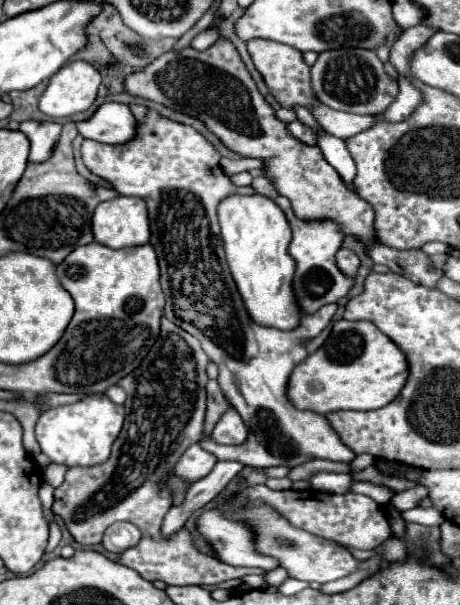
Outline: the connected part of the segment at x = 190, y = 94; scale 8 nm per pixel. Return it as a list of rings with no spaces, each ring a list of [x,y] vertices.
[[[219,38],[203,52],[191,46],[179,52],[165,52],[145,70],[129,74],[123,82],[123,90],[131,96],[159,102],[171,110],[199,118],[231,152],[245,158],[261,158],[265,176],[281,196],[289,198],[299,218],[333,218],[341,222],[341,228],[349,236],[357,236],[369,244],[369,256],[375,264],[385,264],[391,272],[429,288],[435,288],[435,282],[443,276],[421,250],[395,250],[377,240],[373,230],[373,208],[343,184],[341,176],[327,164],[317,146],[307,146],[291,136],[287,124],[275,116],[271,104],[259,94],[255,80],[229,40]]]

